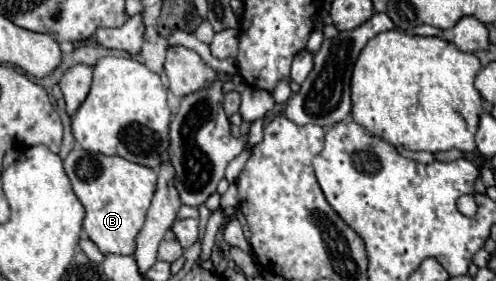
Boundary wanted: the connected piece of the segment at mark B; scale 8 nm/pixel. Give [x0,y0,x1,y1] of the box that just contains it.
[64,147,156,255]

